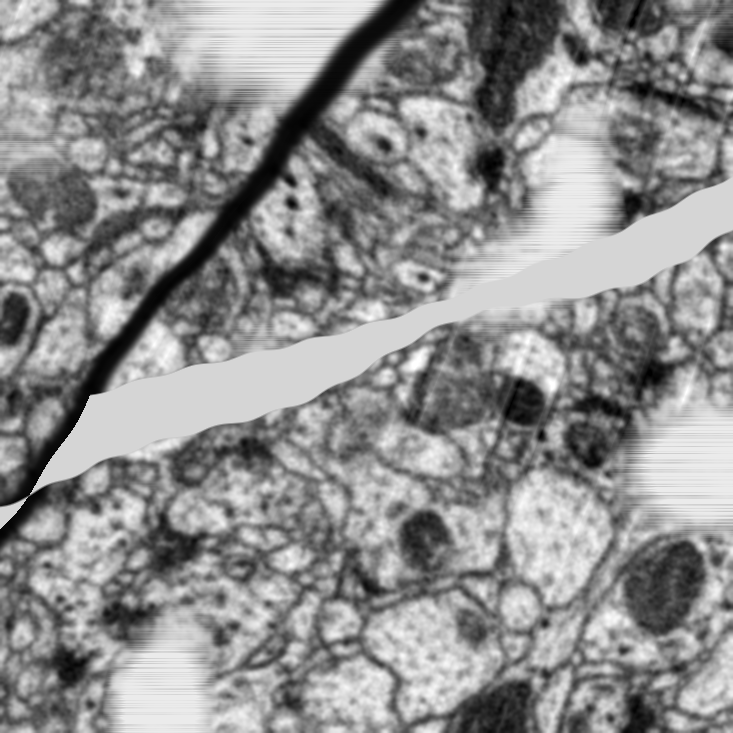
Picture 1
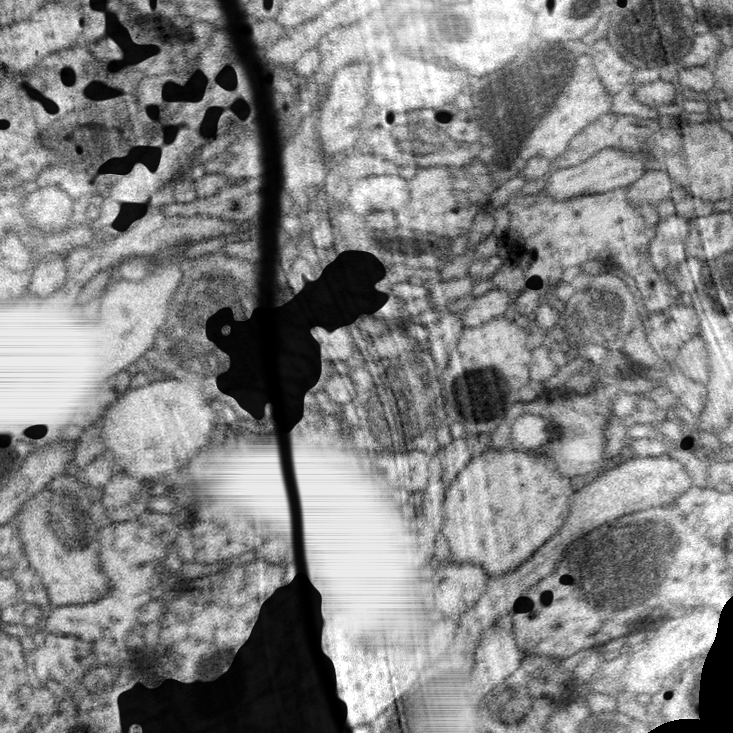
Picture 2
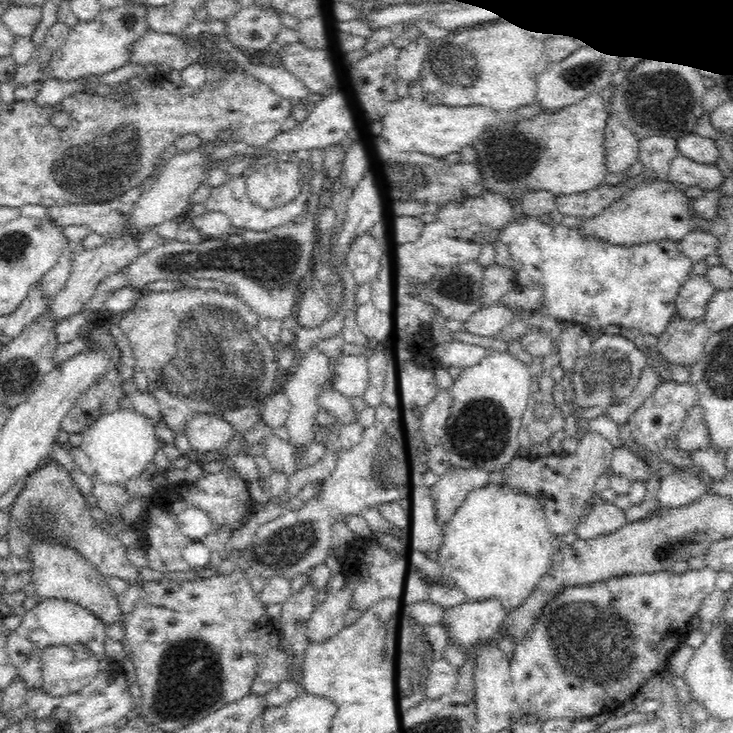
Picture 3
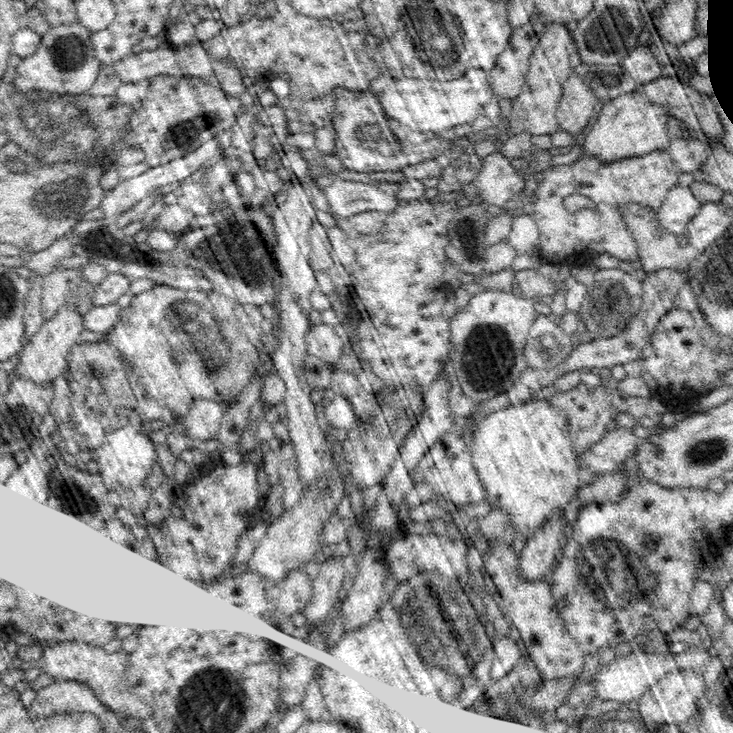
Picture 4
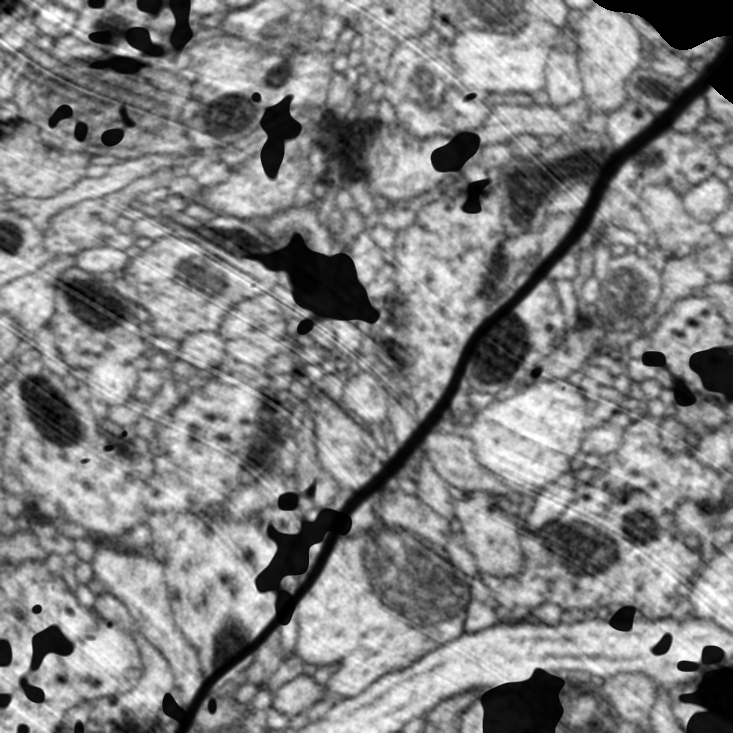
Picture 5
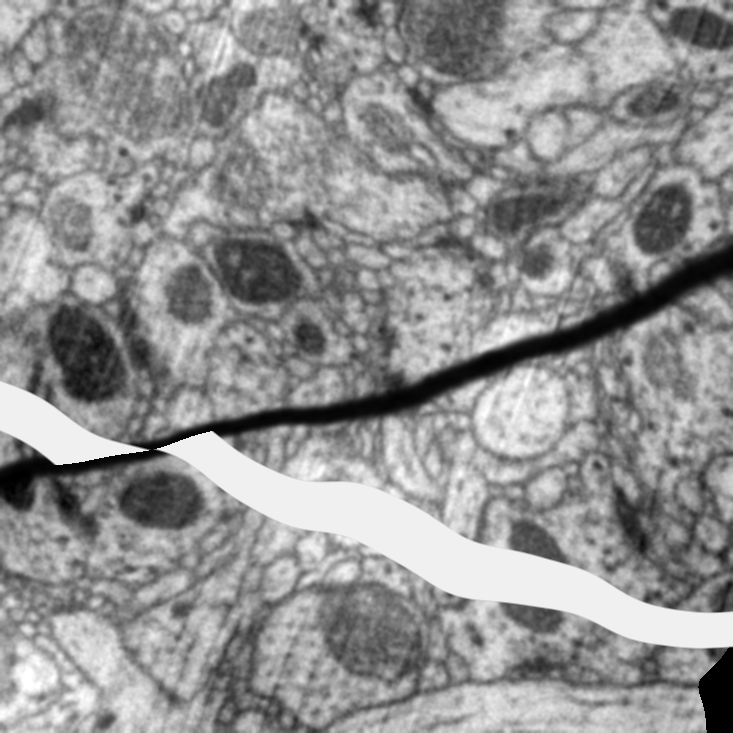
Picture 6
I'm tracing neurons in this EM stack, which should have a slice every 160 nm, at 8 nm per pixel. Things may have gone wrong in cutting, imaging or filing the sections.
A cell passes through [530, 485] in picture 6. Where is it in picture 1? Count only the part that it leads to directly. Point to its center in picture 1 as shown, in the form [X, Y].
[519, 607]

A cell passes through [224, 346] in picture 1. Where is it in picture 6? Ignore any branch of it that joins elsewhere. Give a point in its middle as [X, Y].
[190, 413]

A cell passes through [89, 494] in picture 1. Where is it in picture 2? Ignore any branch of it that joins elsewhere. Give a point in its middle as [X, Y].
[128, 499]

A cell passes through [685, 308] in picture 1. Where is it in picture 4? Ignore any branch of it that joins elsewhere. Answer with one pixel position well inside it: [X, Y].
[681, 205]

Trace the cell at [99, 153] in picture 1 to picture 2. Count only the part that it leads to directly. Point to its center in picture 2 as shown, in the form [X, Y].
[51, 210]

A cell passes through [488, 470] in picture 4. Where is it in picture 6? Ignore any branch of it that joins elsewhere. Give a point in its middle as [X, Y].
[520, 414]

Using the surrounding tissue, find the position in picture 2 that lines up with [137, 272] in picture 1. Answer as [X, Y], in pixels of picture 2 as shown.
[113, 305]

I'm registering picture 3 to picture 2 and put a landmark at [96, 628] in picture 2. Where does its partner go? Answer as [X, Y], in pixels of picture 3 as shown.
[75, 617]

